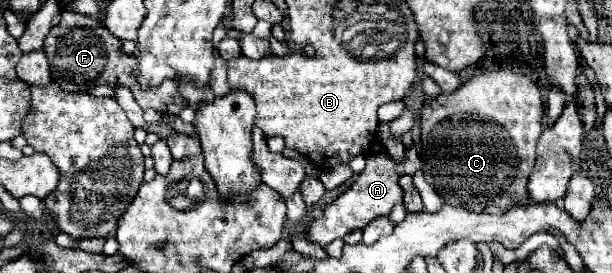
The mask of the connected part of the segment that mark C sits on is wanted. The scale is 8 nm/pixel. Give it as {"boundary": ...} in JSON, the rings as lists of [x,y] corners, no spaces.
{"boundary":[[[508,67],[498,71],[486,71],[472,77],[458,91],[438,95],[426,101],[420,109],[422,125],[422,163],[426,181],[436,193],[452,207],[464,207],[472,211],[484,211],[490,205],[508,209],[512,205],[526,205],[526,183],[534,169],[536,143],[544,131],[544,101],[538,85],[518,71]]]}

